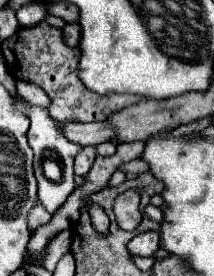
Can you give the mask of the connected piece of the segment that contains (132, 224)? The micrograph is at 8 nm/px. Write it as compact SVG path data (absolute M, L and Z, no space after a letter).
M125 190L115 198L115 216L117 216L117 224L123 230L135 230L137 224L141 222L143 214L139 210L139 190Z

